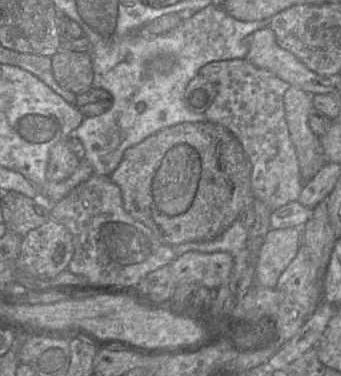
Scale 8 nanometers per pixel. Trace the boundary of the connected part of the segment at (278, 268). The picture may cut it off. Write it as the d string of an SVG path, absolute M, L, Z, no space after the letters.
M271 229L258 255L254 285L276 288L280 275L296 257L301 245L300 229Z

